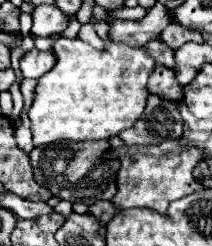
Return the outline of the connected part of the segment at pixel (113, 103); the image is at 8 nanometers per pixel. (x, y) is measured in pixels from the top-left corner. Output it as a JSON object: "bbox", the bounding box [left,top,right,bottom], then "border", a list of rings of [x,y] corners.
{"bbox":[28,38,154,146],"border":[[[58,38],[54,42],[54,52],[58,56],[56,66],[38,78],[36,90],[34,90],[34,102],[28,110],[30,118],[30,130],[32,130],[32,142],[34,146],[44,146],[60,140],[108,140],[122,132],[124,128],[132,128],[138,116],[142,116],[146,106],[146,82],[148,76],[154,70],[154,60],[142,50],[142,48],[130,48],[126,44],[114,44],[106,42],[106,50],[100,52],[92,48],[90,44],[82,42],[80,38]]]}

